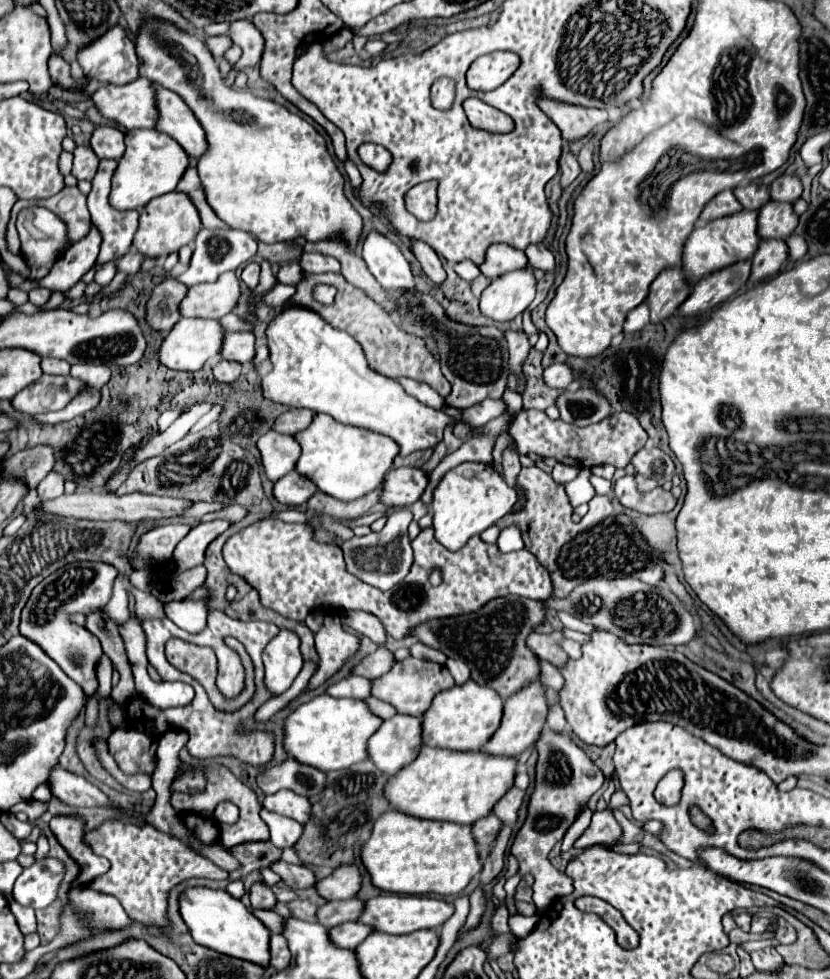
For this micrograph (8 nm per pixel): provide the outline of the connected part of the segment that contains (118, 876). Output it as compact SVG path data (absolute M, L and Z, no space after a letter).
M110 820L96 830L86 832L86 842L92 842L92 850L111 863L110 870L104 876L90 882L90 888L116 896L126 914L138 922L144 922L146 926L168 926L166 896L174 884L186 878L228 878L228 872L216 868L210 860L196 854L188 844L182 844L178 838L170 838L168 834L158 832L148 824Z

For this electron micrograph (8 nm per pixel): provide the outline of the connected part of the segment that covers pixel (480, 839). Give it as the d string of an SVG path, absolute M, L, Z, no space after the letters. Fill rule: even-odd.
M488 814L488 818L480 818L480 822L472 824L472 836L476 840L478 846L490 846L500 830L502 822L494 816L494 814Z

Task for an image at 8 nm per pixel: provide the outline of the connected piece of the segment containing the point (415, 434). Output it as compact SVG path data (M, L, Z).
M298 306L284 308L268 324L266 336L268 336L268 350L270 350L270 362L272 362L272 370L262 378L262 394L266 400L284 404L290 408L308 408L316 414L328 414L342 424L368 428L372 432L384 434L400 446L400 456L406 456L420 448L434 446L432 440L440 440L444 428L450 424L456 424L456 420L448 416L446 412L428 408L420 404L416 398L408 396L404 388L400 386L400 382L370 370L366 364L362 346L350 334L330 326L318 314L312 314L312 310L304 310Z

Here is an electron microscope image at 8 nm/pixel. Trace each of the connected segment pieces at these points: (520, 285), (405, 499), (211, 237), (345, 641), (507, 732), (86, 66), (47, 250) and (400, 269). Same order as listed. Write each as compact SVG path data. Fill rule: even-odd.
M532 268L494 278L480 296L480 312L496 322L510 322L522 314L536 294Z
M392 468L382 482L380 502L390 508L414 504L428 484L428 476L418 468Z
M202 228L196 236L196 248L192 254L190 268L184 274L176 276L176 280L184 282L186 286L202 284L202 282L214 282L220 274L236 270L242 264L246 264L254 254L256 254L256 240L252 234L242 232L242 230L232 230L232 228L224 228L224 230Z
M338 614L326 616L322 628L318 630L318 642L320 642L318 648L320 664L316 674L310 678L308 688L316 688L334 672L338 672L340 666L346 662L346 658L358 650L358 638L342 628Z
M540 682L526 686L524 690L520 690L520 694L514 694L512 698L508 698L504 702L502 722L500 722L498 730L492 734L492 738L482 746L480 752L492 754L492 756L508 756L508 758L520 756L540 736L540 730L544 728L546 712L548 712L548 702L544 698L544 690L542 690Z
M120 26L108 30L108 34L88 46L88 50L80 50L78 62L88 78L104 84L130 84L138 78L134 42Z
M32 206L32 208L24 208L18 214L18 234L20 234L20 242L22 242L22 250L20 256L24 258L28 270L30 270L30 280L40 280L44 278L54 262L58 258L62 258L62 254L70 248L70 240L68 240L68 226L66 222L62 222L62 218L58 218L56 214L52 214L46 208L40 206Z
M368 234L362 240L362 258L370 270L370 274L392 292L414 292L416 280L410 270L408 260L400 252L400 248L384 238L382 234Z

